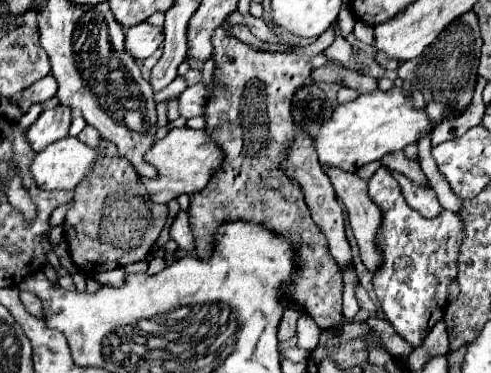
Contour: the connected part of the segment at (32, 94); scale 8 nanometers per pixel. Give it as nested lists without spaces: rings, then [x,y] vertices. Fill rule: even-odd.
[[[46,75],[44,79],[36,81],[32,87],[22,91],[22,95],[16,101],[16,105],[18,105],[18,109],[22,113],[26,113],[32,103],[44,103],[44,101],[48,101],[54,95],[56,95],[56,79],[52,75]]]

